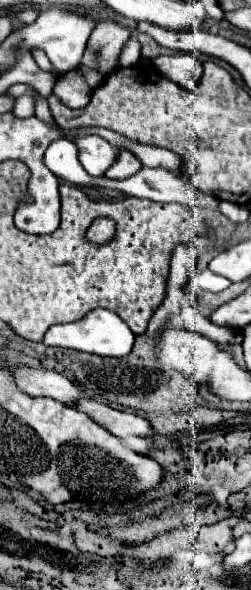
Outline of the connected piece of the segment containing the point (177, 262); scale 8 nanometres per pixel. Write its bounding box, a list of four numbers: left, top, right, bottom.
[146,246,198,338]

